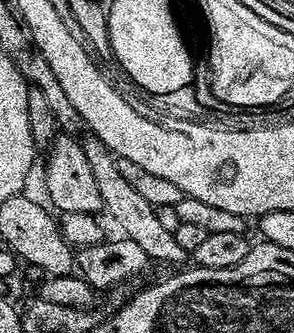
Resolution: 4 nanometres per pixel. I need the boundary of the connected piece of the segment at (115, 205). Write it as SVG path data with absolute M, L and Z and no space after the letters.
M85 132L80 139L86 159L93 168L94 179L97 180L98 191L102 195L104 209L109 213L111 219L118 225L118 230L123 236L131 239L138 244L142 251L146 253L149 260L153 262L162 261L164 263L182 263L185 264L188 254L185 249L180 247L176 239L175 232L165 229L156 216L156 208L147 202L134 187L130 186L126 177L118 170L115 154L111 149L105 147L97 136L92 132Z

